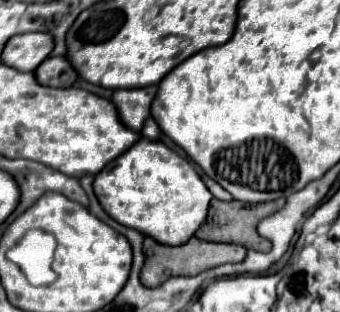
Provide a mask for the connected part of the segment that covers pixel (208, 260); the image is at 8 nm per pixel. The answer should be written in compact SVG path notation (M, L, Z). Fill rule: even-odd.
M196 236L190 238L182 246L164 246L164 244L154 242L152 238L144 238L142 252L144 252L146 260L144 260L144 266L142 266L142 272L140 272L140 282L148 288L160 286L162 282L166 282L172 276L196 276L198 272L204 272L208 268L226 264L226 262L242 262L246 258L246 248L244 246L204 242L204 240L198 240Z

